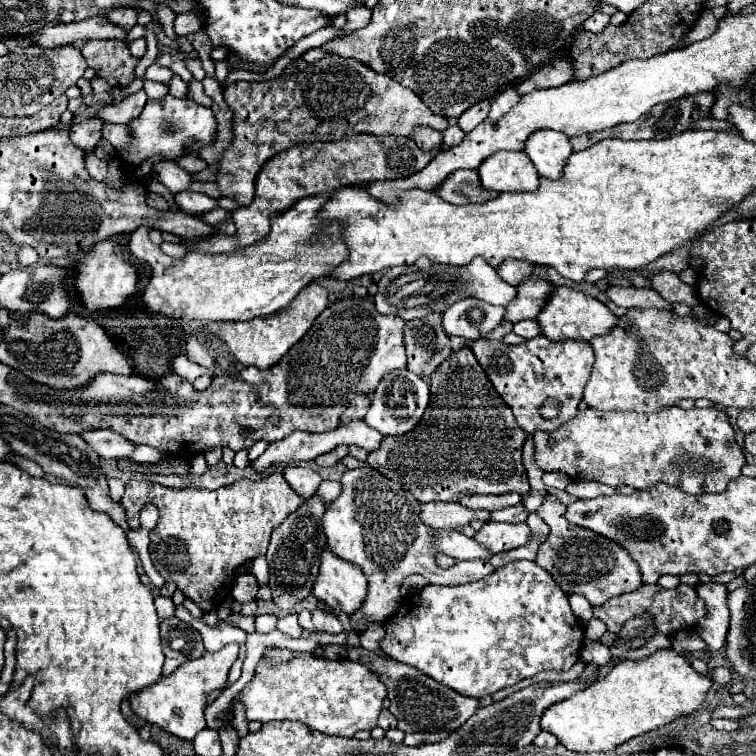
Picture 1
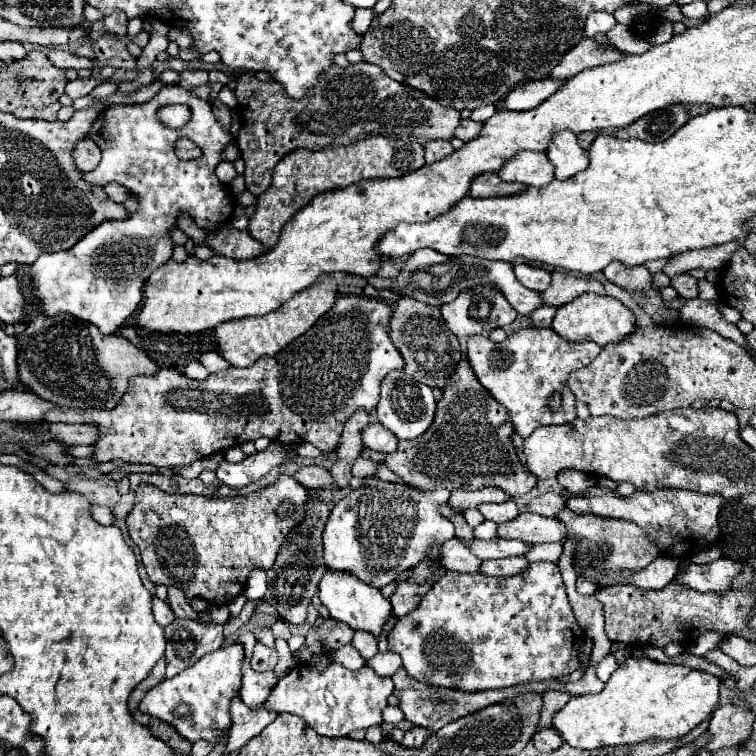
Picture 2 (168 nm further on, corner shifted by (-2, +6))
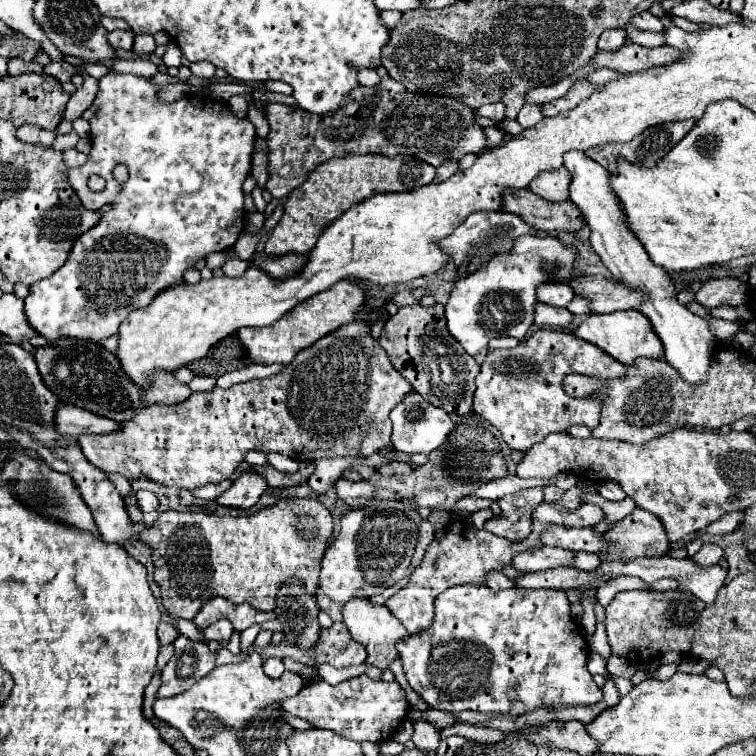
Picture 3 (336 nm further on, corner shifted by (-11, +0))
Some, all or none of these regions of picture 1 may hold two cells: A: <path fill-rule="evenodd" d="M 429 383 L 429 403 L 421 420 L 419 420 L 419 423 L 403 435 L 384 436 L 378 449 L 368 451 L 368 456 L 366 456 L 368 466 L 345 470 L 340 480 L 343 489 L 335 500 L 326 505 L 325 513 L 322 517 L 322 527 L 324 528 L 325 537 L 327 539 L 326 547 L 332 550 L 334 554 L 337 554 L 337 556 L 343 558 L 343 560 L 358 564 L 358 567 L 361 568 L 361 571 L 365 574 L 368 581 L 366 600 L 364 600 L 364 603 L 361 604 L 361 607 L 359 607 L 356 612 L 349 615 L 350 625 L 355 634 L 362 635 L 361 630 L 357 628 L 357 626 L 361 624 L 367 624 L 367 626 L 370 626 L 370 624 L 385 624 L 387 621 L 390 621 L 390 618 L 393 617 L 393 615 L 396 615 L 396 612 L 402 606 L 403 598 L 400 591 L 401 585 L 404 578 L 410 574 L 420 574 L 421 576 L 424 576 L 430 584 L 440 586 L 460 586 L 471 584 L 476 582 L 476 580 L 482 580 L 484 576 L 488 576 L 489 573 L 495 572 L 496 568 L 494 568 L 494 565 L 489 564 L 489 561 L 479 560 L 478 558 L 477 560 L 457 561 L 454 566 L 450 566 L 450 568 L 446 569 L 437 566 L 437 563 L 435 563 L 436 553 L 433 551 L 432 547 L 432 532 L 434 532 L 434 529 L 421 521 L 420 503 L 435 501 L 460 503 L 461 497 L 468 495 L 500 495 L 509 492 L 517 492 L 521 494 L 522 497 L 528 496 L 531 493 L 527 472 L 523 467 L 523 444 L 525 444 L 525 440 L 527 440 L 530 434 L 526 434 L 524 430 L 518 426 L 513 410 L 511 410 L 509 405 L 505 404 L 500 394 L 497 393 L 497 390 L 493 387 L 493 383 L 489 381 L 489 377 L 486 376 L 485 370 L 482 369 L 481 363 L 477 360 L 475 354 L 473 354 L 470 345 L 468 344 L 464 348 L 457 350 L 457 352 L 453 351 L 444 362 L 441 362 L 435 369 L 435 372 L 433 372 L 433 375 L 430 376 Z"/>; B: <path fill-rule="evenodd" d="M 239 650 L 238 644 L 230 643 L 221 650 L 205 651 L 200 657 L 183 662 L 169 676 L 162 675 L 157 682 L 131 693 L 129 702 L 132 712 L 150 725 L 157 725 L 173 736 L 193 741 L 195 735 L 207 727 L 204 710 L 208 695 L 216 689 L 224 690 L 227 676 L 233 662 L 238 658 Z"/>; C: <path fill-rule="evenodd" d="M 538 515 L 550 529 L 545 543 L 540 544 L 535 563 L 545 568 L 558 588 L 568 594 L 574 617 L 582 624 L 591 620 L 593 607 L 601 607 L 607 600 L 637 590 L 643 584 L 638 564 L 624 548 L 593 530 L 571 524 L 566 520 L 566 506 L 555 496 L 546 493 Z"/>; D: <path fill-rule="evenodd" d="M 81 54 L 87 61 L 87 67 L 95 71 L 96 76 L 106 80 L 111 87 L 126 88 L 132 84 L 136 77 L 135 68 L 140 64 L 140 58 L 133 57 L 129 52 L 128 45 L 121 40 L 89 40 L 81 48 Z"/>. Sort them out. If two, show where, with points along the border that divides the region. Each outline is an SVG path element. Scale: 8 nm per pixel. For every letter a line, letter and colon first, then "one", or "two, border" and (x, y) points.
A: two, border (368, 466), (370, 465), (386, 477), (399, 483), (420, 502)
B: one
C: two, border (568, 595), (580, 594), (592, 607)
D: one

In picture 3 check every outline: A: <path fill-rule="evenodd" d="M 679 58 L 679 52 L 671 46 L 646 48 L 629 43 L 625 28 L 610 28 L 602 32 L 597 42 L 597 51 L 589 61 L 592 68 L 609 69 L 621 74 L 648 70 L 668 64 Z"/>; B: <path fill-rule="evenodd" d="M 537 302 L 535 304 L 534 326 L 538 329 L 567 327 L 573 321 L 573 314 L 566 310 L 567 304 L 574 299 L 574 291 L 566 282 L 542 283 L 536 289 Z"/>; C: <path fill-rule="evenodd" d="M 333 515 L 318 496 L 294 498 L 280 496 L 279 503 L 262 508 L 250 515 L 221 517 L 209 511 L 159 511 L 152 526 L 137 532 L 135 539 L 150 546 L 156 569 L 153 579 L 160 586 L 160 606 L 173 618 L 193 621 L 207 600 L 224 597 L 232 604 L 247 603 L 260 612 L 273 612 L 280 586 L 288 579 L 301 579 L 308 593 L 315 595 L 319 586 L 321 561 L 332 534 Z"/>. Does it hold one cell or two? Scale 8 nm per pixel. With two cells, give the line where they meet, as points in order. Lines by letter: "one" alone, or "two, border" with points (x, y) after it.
A: two, border (628, 42), (613, 50), (597, 49)
B: two, border (537, 301), (547, 303), (550, 306), (564, 307)
C: one

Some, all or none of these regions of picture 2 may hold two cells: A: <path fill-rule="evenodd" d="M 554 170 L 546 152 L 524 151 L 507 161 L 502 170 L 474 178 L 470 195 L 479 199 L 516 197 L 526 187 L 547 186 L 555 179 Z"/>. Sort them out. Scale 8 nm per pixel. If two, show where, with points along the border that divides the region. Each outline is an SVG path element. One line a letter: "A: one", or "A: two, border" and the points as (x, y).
A: two, border (496, 172), (502, 179), (520, 182), (525, 187)

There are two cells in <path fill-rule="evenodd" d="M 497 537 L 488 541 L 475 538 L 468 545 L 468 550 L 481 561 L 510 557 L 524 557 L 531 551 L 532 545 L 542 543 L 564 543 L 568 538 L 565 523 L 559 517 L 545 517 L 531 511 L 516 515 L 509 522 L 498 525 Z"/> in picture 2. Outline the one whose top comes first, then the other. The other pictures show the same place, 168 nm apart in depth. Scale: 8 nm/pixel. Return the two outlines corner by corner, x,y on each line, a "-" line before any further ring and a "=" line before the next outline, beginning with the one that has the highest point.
531,511
516,515
509,522
498,525
497,537
519,539
531,545
564,543
568,538
565,523
559,517
545,517
=
496,537
488,541
475,538
468,550
481,561
510,557
524,557
531,551
532,545
519,539

